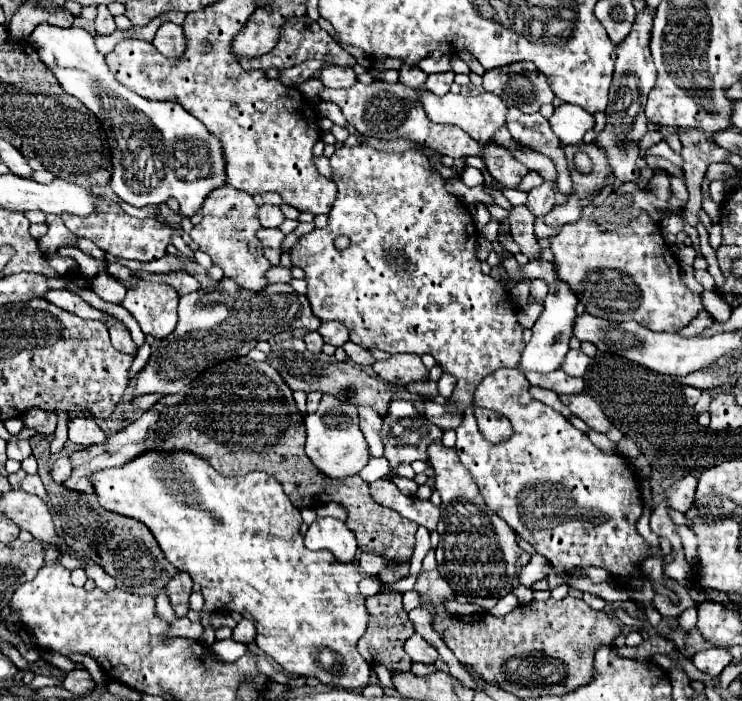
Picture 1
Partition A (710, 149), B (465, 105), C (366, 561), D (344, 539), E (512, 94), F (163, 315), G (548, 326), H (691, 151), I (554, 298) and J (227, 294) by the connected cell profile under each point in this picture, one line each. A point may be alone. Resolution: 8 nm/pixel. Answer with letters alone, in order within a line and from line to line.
A H
B
C
D
E
F
G I
J

